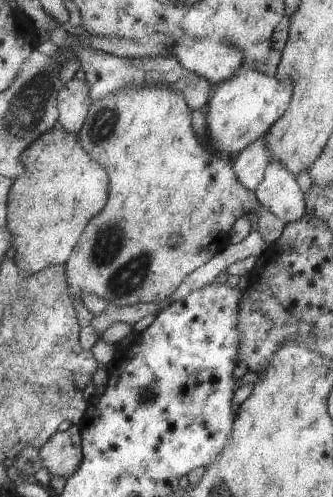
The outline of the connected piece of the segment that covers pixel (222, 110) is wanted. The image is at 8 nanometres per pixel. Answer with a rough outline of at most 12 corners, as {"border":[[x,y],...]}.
{"border":[[244,69],[215,87],[206,145],[226,158],[289,110],[291,77]]}

